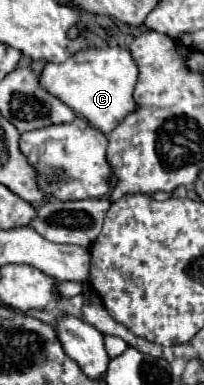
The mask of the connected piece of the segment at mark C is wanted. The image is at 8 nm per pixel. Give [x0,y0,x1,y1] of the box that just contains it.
[39,47,137,133]

